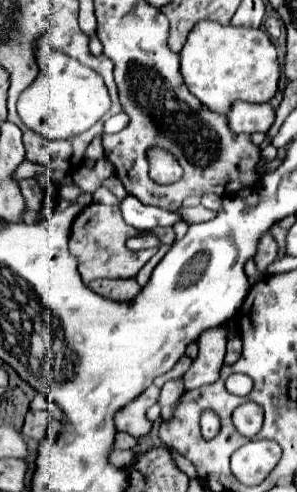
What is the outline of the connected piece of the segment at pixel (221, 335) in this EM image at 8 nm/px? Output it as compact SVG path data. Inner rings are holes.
M227 320L219 328L209 328L197 338L199 356L195 358L195 362L183 376L185 390L193 390L203 384L211 384L219 378L219 368L221 368L223 356L226 354L229 324L231 322Z

